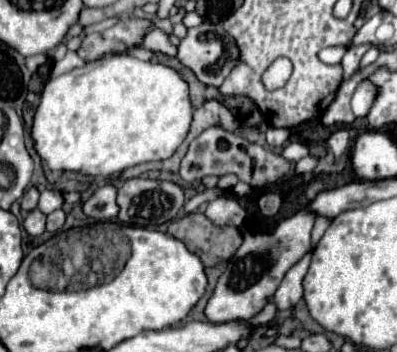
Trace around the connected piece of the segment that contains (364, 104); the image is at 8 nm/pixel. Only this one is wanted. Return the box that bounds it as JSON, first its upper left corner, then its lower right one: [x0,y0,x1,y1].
[351,88,373,118]

